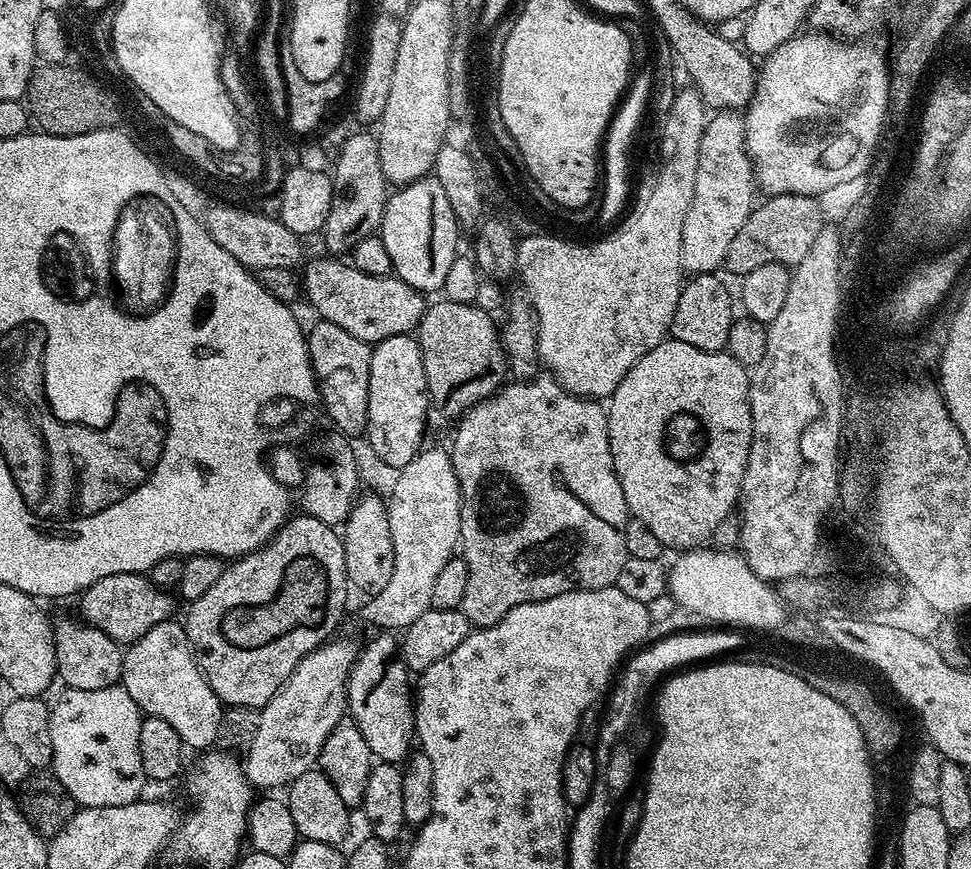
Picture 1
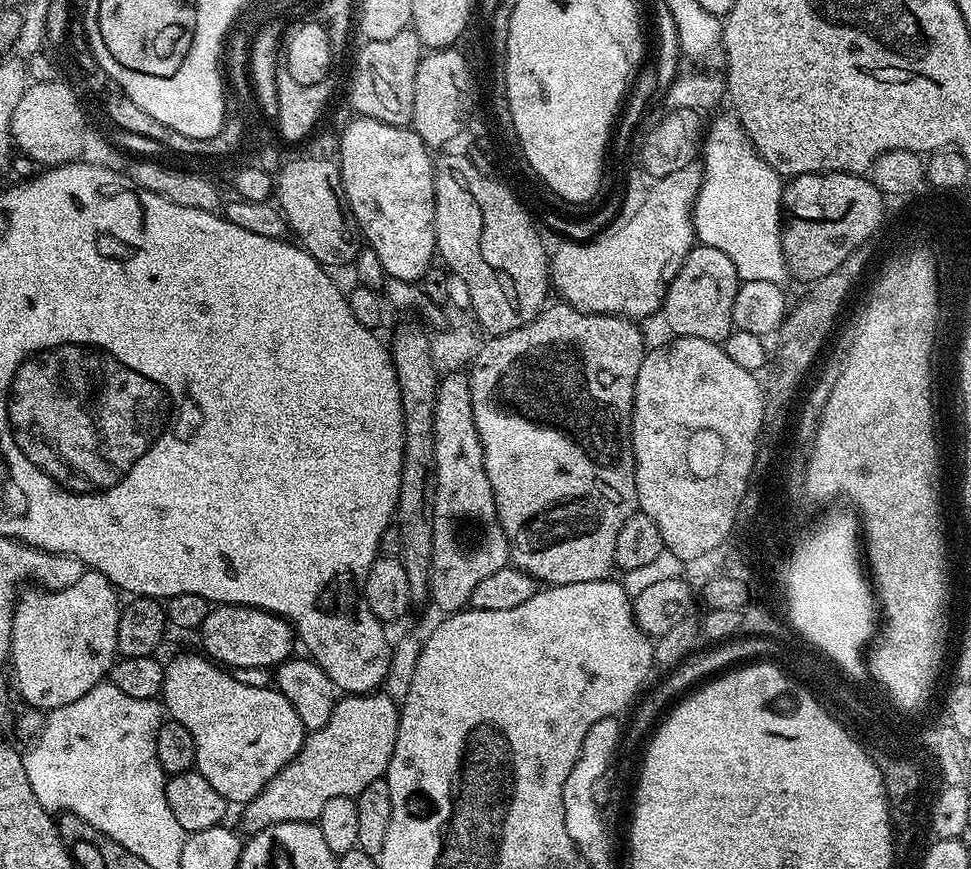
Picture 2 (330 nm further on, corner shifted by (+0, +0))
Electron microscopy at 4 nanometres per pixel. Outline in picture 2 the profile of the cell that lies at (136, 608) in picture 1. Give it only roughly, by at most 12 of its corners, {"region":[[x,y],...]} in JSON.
{"region":[[100,570],[28,586],[10,672],[29,709],[111,673],[122,607]]}

